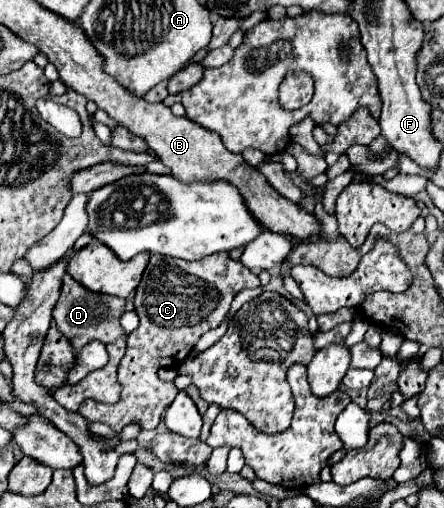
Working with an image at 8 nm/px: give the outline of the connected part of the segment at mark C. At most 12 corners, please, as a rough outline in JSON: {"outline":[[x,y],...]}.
{"outline":[[214,253],[150,255],[134,297],[114,405],[84,401],[116,433],[156,429],[186,361],[258,275]]}

